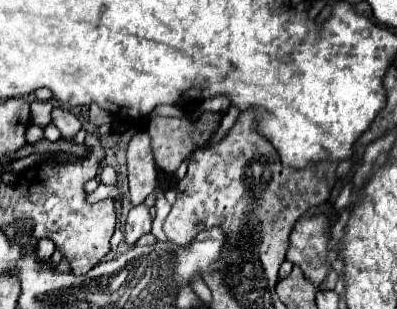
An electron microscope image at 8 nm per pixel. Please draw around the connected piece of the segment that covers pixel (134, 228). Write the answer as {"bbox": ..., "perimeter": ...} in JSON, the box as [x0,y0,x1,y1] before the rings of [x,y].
{"bbox":[124,203,152,245],"perimeter":[[[140,203],[136,207],[130,209],[128,219],[126,219],[126,227],[124,227],[124,237],[130,245],[134,245],[144,233],[148,233],[152,227],[152,217],[150,217],[150,209]]]}

